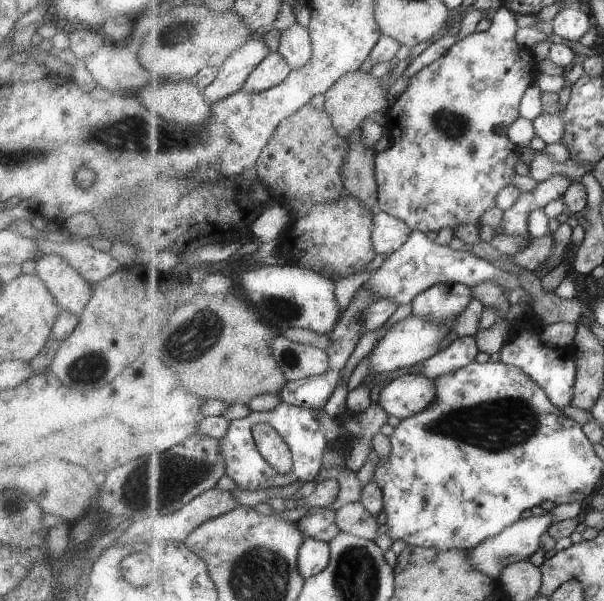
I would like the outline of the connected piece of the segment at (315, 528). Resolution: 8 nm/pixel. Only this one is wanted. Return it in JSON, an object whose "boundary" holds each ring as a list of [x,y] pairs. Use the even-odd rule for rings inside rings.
{"boundary":[[[319,507],[317,511],[303,516],[298,521],[299,527],[308,538],[332,544],[333,540],[343,532],[337,519],[337,512],[328,507]]]}

